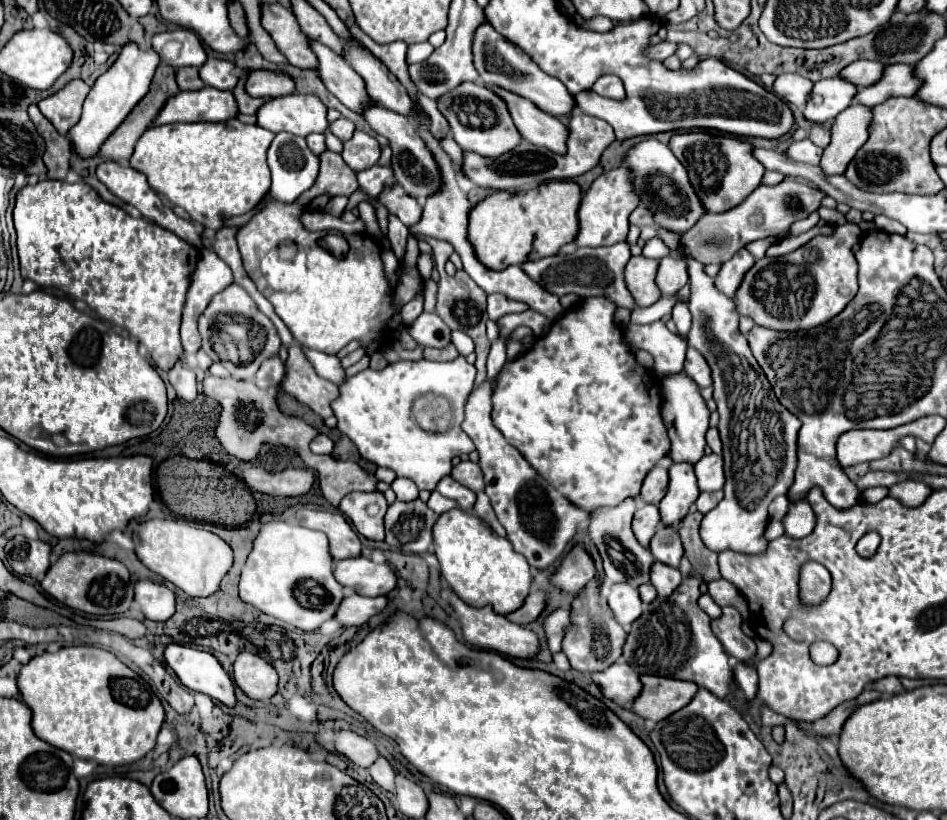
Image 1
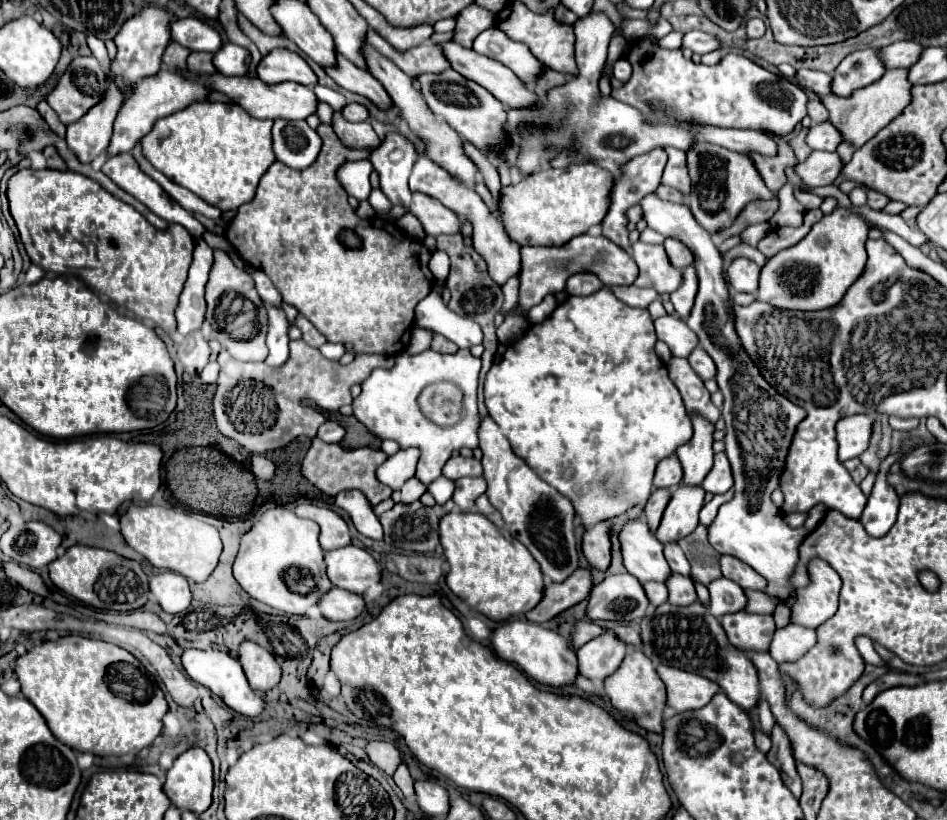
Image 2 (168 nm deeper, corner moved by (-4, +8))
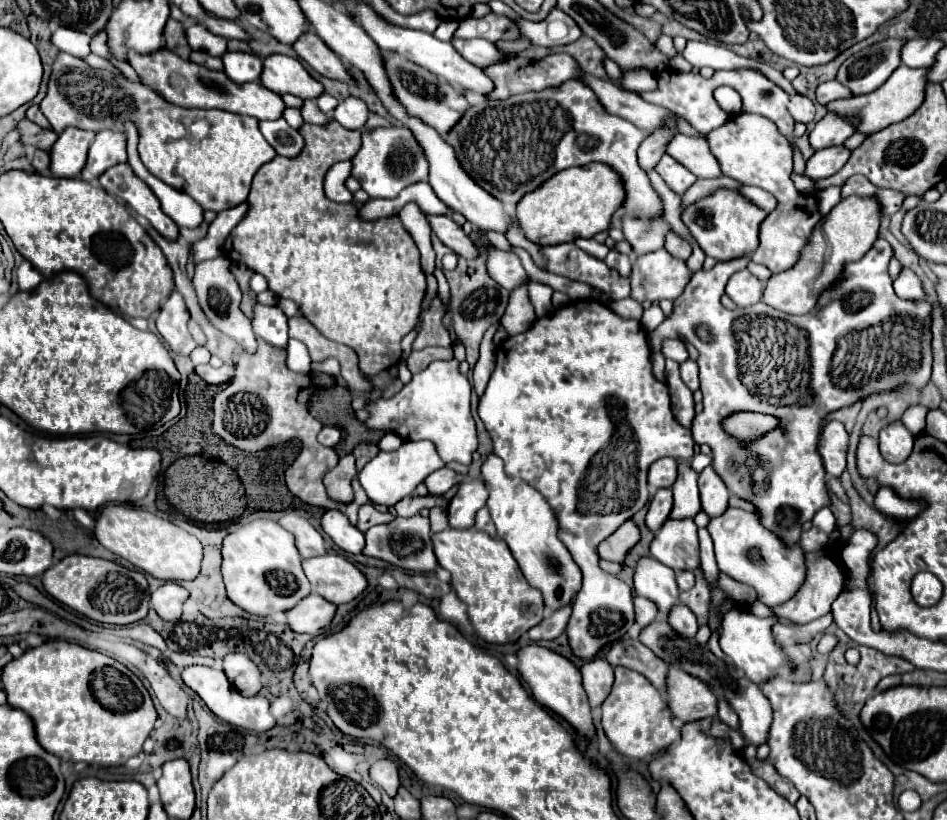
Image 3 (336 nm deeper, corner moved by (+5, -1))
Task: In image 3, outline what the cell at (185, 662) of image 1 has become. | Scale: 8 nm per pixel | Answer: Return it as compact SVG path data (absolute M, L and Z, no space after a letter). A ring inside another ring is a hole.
M187 666L181 670L181 678L193 692L197 692L201 696L201 700L207 704L207 708L221 720L225 720L233 726L241 726L245 730L253 730L253 732L267 732L275 726L275 718L269 712L269 700L261 694L255 694L253 698L241 696L237 690L233 690L233 686L227 680L223 670L209 668L209 666Z

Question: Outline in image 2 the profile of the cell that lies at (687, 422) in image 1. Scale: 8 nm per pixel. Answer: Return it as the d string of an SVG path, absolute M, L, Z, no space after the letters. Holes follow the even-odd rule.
M700 415L690 417L690 421L694 427L694 435L688 443L678 447L676 457L684 469L684 483L686 485L700 485L712 467L714 425L706 423L706 419L702 419Z

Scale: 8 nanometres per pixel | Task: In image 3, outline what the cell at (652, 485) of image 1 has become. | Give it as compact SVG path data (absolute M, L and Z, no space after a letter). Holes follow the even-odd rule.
M661 458L649 468L649 486L651 490L657 488L671 488L677 480L677 458Z

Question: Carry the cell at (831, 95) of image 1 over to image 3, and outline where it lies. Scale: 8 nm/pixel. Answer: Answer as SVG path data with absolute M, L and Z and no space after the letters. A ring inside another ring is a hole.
M885 38L861 52L853 54L839 68L837 80L853 94L867 94L877 90L901 64L901 44L907 40Z

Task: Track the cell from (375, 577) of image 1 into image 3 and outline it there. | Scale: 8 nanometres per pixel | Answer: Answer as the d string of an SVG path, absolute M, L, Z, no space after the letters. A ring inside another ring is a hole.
M339 554L303 560L303 570L311 582L311 592L333 604L345 604L367 588L365 576Z

